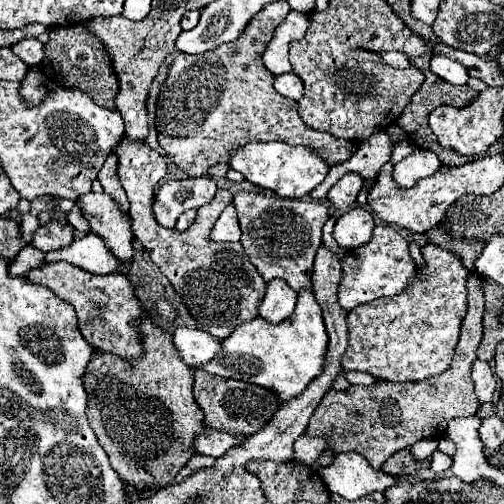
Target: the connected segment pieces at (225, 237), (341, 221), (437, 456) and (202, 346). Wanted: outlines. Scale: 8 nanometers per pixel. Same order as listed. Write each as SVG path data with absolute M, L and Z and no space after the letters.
M224 209L211 230L211 239L216 242L237 242L241 236L235 209Z
M353 208L337 218L333 238L339 238L339 246L357 248L371 240L373 236L373 216L365 208Z
M435 450L435 452L433 452L431 470L433 470L435 474L443 474L445 470L449 470L449 468L451 468L451 464L453 464L453 458L451 458L451 456L443 454L441 450Z
M177 326L173 332L173 344L185 364L197 366L209 362L221 348L221 342L205 334L203 330L193 330L187 326Z

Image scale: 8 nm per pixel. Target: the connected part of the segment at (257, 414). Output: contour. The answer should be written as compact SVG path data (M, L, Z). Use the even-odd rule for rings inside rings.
M203 370L195 372L193 394L199 408L203 410L205 426L227 432L237 438L247 438L247 436L257 434L271 420L273 412L277 412L281 406L279 396L269 388L241 382L241 380L225 380L219 376L211 376Z

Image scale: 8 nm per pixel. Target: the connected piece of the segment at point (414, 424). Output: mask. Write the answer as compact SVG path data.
M471 272L467 278L469 310L461 324L461 340L455 348L453 362L439 376L421 382L387 382L379 380L371 386L349 386L347 390L329 390L317 410L313 412L305 434L329 436L329 448L335 452L357 452L379 470L389 456L397 450L413 446L423 438L441 440L447 424L459 416L473 416L479 408L479 400L473 392L471 366L477 360L477 348L481 344L481 320L485 312L485 298L481 278Z

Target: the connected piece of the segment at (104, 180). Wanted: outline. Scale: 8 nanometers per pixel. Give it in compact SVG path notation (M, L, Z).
M113 150L113 152L109 152L109 156L107 156L107 160L105 160L103 168L99 170L97 180L101 182L103 190L105 190L107 194L111 194L111 196L119 202L119 206L123 206L123 210L129 210L127 194L125 194L125 190L123 190L123 186L121 186L119 178L117 178L117 160L119 160L119 158L117 158L115 150Z

